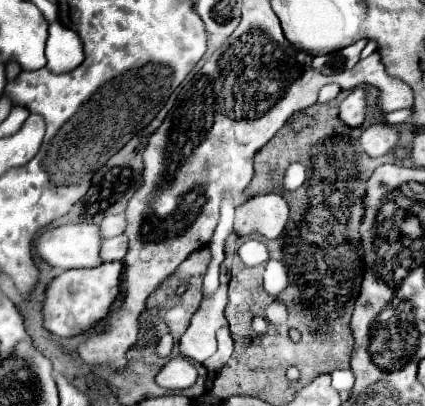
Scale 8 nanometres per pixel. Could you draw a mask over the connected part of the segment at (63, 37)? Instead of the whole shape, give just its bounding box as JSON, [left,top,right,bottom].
[45,20,85,74]

